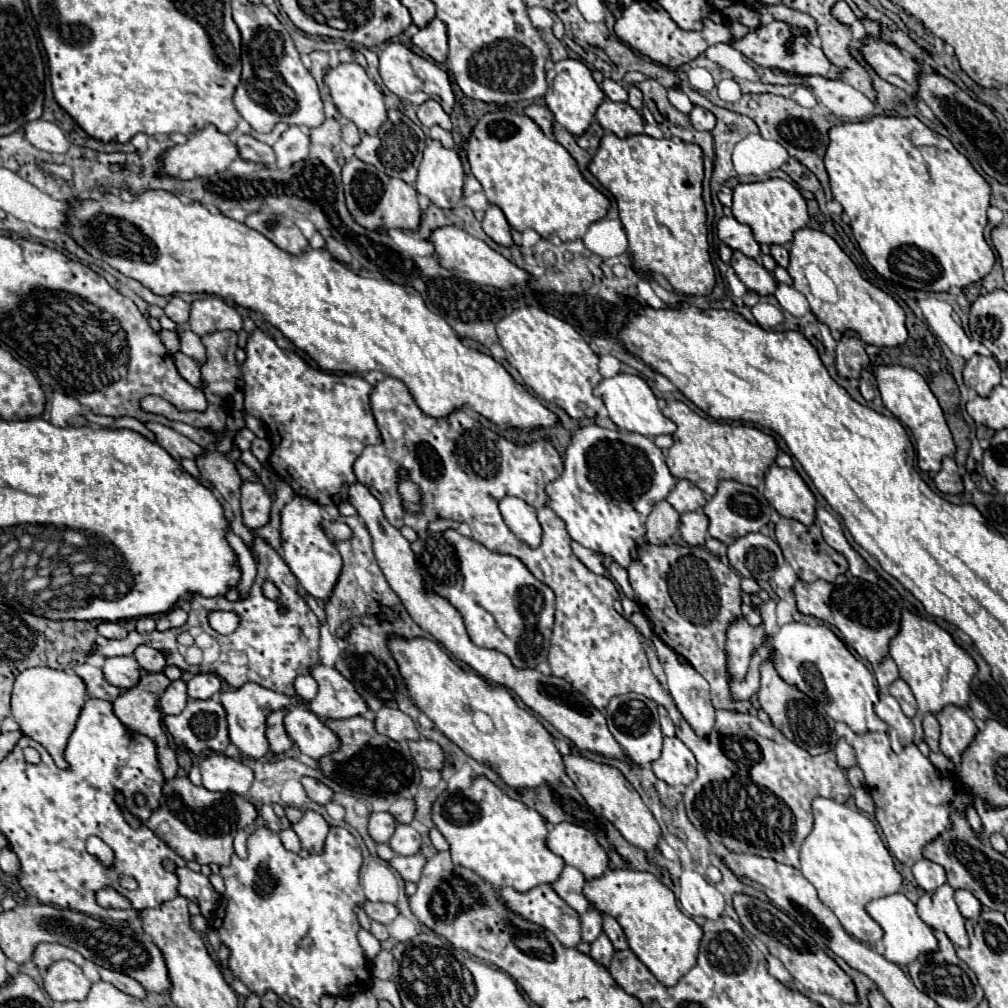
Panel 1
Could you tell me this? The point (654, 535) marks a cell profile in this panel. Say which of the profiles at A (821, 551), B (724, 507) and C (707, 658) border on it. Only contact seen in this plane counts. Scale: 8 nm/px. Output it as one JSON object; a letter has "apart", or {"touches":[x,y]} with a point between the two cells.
{"A":"apart","B":"apart","C":{"touches":[656,544]}}

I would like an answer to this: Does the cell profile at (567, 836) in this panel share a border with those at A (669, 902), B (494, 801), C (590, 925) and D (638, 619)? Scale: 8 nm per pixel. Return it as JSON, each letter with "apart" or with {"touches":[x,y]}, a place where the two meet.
{"A":{"touches":[599,876]},"B":{"touches":[551,849]},"C":"apart","D":"apart"}

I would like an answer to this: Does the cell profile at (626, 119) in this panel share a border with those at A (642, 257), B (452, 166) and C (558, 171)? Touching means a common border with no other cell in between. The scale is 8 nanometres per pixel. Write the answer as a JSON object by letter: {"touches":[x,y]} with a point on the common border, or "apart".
{"A":{"touches":[622,137]},"B":"apart","C":"apart"}

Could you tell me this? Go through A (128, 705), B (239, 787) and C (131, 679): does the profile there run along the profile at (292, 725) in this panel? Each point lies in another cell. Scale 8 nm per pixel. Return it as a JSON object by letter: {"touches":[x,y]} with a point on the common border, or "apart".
{"A":"apart","B":"apart","C":"apart"}

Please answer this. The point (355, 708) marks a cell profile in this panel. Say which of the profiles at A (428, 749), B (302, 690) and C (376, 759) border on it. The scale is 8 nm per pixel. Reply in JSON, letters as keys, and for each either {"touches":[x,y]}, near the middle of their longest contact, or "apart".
{"A":"apart","B":{"touches":[317,688]},"C":{"touches":[346,718]}}

